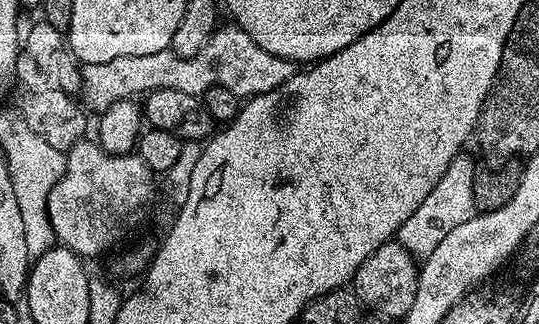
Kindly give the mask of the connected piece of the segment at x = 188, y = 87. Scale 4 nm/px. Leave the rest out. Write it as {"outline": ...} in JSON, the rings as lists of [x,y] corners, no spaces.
{"outline":[[[227,26],[217,29],[210,41],[206,41],[203,49],[189,59],[178,57],[169,49],[142,57],[114,57],[114,61],[83,64],[78,90],[80,95],[84,94],[83,106],[89,112],[101,113],[115,102],[143,97],[158,89],[178,89],[178,93],[202,97],[206,89],[211,87],[230,89],[230,93],[234,93],[241,101],[247,101],[253,95],[278,89],[296,74],[297,64],[266,53],[266,49],[262,49],[262,45],[258,45],[258,41],[254,41],[254,37],[250,37],[250,33],[246,33],[242,28]]]}

